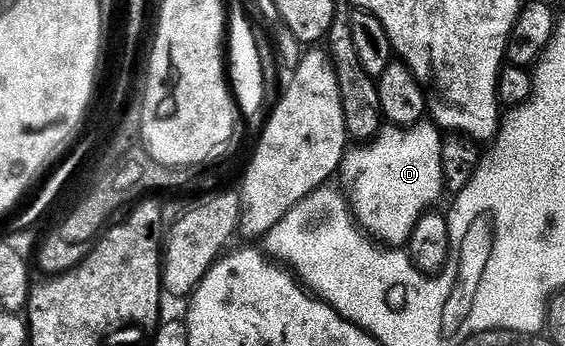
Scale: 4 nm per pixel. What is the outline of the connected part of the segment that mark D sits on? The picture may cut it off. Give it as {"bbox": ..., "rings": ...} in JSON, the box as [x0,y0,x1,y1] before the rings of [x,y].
{"bbox":[341,123,444,246],"rings":[[[434,123],[415,124],[412,128],[384,127],[383,131],[370,144],[348,147],[341,165],[342,187],[346,190],[350,205],[358,223],[376,241],[387,246],[403,246],[410,241],[413,230],[424,212],[439,195],[444,195],[443,175],[441,174],[441,146],[444,137]]]}

